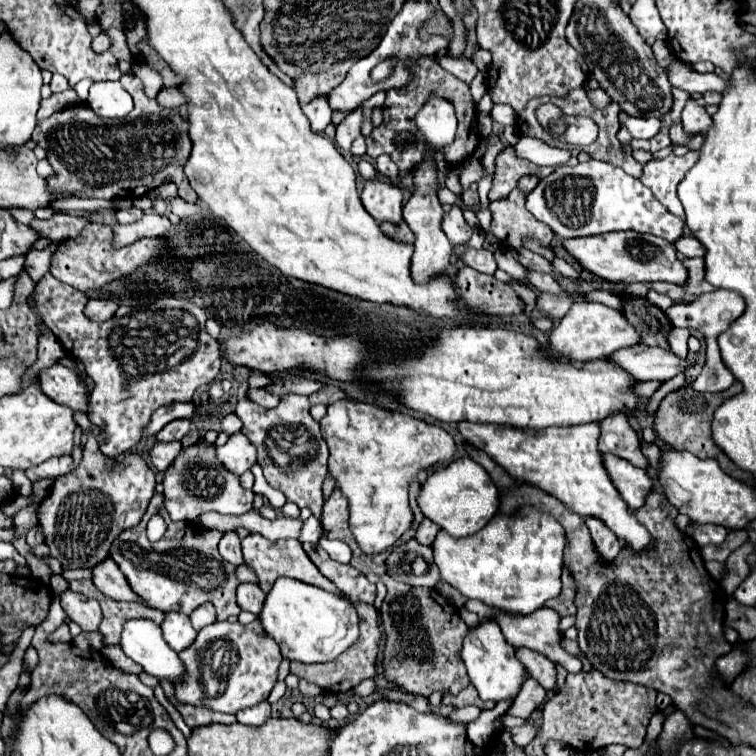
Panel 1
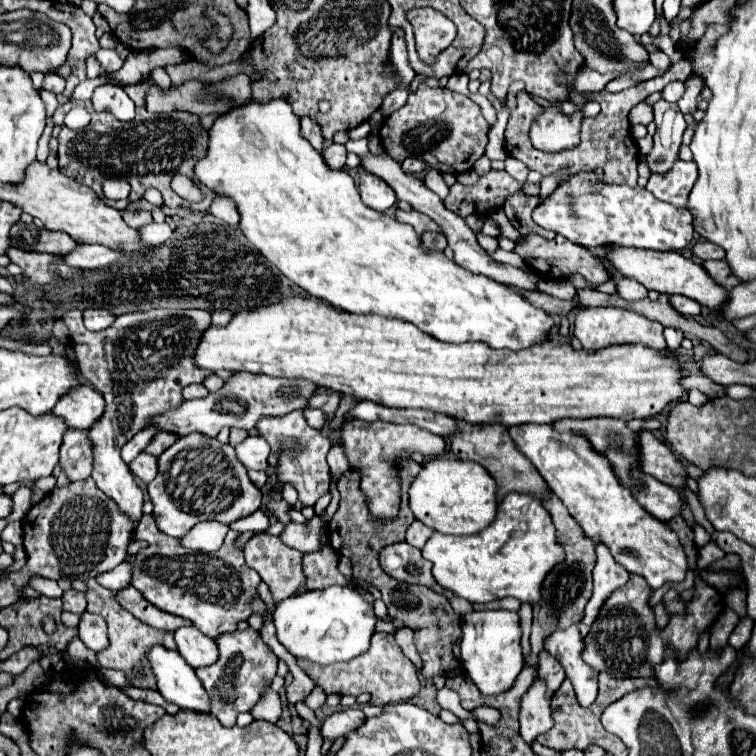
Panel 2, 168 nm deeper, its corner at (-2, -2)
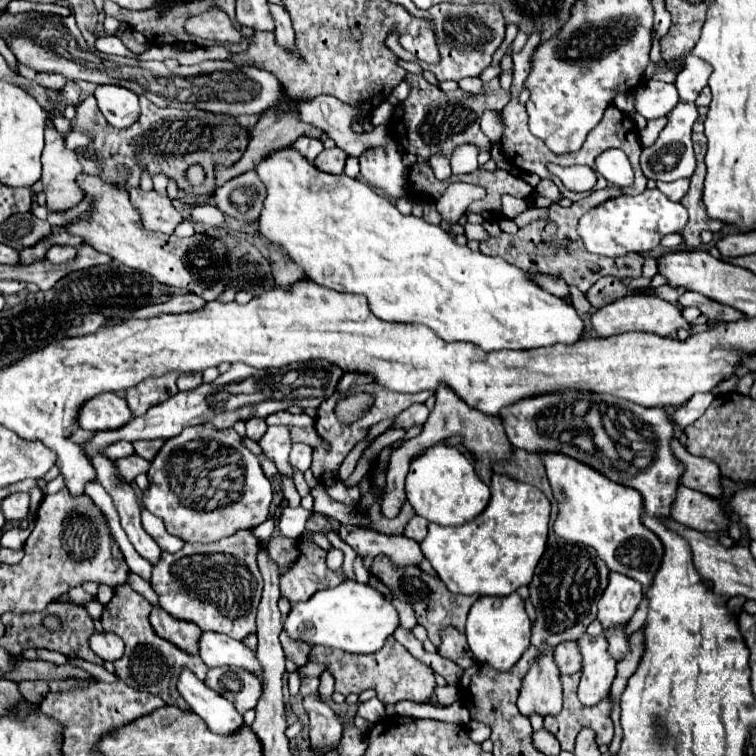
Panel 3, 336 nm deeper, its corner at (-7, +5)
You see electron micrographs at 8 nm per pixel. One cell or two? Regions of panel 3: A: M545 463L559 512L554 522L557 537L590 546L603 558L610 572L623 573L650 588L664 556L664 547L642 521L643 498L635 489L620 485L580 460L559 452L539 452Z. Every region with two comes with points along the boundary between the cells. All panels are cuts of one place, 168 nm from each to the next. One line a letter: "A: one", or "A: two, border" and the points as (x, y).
A: one

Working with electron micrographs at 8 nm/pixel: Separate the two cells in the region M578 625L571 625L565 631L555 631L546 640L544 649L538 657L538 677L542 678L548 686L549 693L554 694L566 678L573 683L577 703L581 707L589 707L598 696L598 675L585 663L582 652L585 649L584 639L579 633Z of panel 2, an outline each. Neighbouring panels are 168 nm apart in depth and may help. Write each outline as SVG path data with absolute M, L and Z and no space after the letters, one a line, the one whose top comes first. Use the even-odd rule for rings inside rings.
M578 625L555 631L547 638L544 649L565 669L566 678L573 683L577 703L589 707L598 696L599 672L583 660L585 644L579 632Z
M543 649L538 657L538 677L548 686L549 693L554 694L566 679L566 672L558 659L550 656L550 652Z

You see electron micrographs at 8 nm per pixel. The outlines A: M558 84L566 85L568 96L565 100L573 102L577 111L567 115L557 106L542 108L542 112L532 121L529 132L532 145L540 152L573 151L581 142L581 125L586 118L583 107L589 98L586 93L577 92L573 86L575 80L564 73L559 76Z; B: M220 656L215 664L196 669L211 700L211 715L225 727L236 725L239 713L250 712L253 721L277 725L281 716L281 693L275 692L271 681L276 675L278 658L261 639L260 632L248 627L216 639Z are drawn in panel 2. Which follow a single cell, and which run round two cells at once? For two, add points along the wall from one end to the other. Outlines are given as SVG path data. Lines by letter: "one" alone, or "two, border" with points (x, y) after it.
A: one
B: two, border (270, 685), (267, 684), (262, 689), (259, 698), (250, 708), (250, 711)

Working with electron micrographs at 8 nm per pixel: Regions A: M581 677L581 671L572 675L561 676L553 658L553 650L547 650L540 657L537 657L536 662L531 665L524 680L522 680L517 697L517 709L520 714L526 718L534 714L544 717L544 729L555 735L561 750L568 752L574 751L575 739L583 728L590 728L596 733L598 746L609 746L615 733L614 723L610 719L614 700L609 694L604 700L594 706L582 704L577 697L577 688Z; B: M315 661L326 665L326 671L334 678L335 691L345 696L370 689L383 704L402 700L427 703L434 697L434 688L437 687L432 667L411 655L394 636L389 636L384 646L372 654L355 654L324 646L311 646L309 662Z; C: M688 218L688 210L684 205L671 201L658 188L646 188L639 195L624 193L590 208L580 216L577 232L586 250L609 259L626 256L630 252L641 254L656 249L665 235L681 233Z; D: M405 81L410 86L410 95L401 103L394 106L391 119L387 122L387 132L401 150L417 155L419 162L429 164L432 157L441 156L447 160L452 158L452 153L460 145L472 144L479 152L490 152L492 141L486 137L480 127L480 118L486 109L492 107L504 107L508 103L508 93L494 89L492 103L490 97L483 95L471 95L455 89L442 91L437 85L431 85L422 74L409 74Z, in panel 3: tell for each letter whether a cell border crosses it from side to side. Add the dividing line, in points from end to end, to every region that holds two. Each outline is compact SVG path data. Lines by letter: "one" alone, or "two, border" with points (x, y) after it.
A: two, border (561, 676), (559, 678), (562, 690), (561, 708), (553, 716), (547, 715), (544, 718)
B: one
C: one
D: one

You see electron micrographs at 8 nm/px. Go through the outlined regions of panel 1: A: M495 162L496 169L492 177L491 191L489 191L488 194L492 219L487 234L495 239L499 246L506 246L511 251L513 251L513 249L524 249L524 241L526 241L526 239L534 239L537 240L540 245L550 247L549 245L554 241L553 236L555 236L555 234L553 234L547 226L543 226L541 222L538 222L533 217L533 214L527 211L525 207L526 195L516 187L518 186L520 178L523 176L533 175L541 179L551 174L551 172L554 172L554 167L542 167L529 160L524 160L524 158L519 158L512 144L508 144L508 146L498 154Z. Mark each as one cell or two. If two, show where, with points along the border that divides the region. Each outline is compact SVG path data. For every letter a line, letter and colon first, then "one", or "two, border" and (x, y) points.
A: two, border (515, 188), (506, 196), (490, 201)

